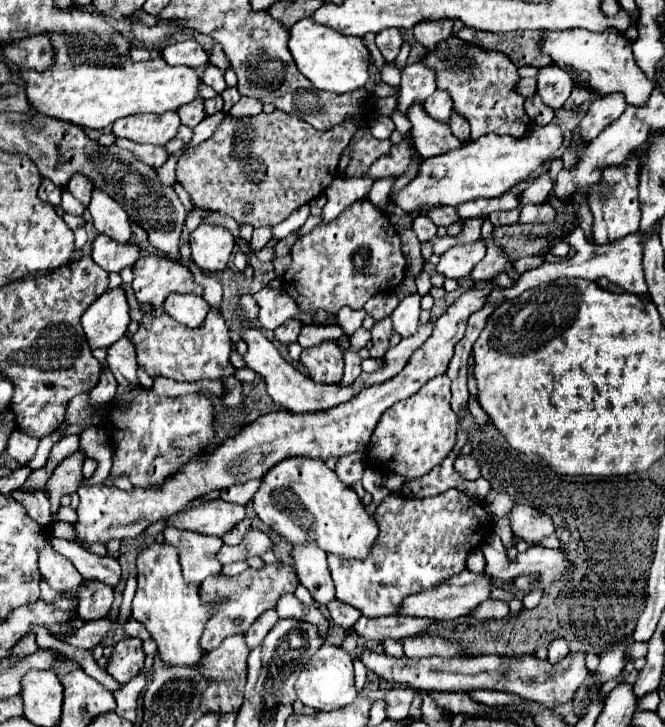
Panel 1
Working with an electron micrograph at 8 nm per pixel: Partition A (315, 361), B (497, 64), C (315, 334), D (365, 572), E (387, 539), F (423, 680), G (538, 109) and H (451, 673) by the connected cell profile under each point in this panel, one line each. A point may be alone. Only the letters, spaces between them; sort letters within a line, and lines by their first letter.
A
B
C
D E
F H
G

